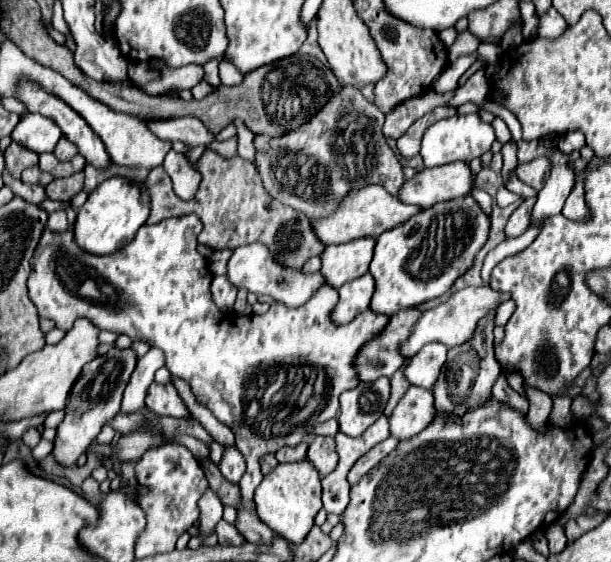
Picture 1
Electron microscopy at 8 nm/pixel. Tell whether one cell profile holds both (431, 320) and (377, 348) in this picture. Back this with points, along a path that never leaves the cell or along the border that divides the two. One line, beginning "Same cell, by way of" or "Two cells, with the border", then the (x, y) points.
Two cells, with the border (405, 357), (401, 354), (401, 346), (409, 339), (410, 333), (413, 333), (414, 325), (417, 325), (418, 317), (421, 317), (424, 311)

